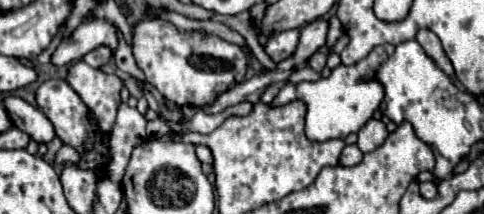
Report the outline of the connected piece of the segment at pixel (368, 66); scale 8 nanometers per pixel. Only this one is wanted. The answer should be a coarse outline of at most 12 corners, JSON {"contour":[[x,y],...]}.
{"contour":[[392,44],[376,46],[328,78],[286,84],[272,100],[302,100],[306,136],[344,140],[378,110],[374,70]]}

